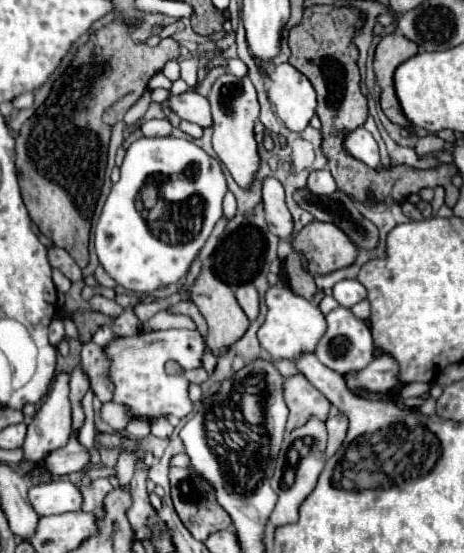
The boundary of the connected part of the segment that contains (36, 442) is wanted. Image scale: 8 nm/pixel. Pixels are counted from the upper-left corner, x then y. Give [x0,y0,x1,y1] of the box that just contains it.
[23,371,71,459]

